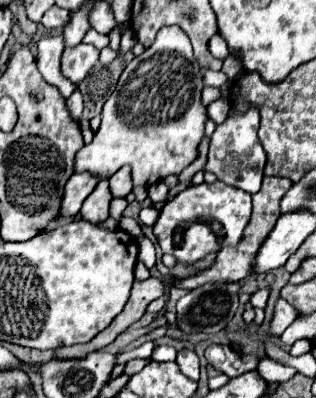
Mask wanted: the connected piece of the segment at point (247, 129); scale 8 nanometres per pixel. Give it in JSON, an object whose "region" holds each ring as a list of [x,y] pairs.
{"region":[[[250,108],[246,114],[230,114],[226,122],[216,126],[212,138],[210,138],[210,152],[208,152],[208,164],[204,170],[210,170],[218,176],[218,180],[232,184],[236,188],[242,188],[250,194],[256,194],[262,184],[262,170],[266,164],[266,152],[258,140],[258,112]]]}

